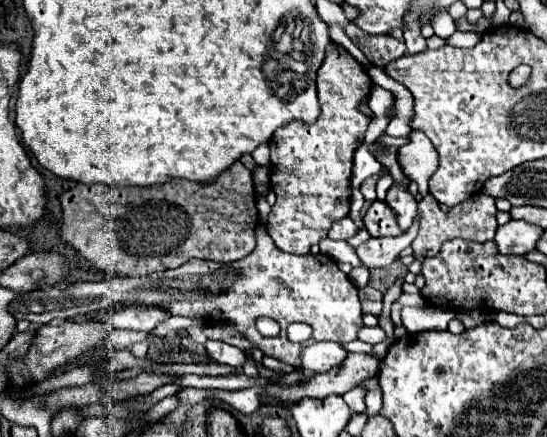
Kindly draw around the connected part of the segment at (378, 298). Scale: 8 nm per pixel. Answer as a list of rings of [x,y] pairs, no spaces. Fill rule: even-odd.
[[[371,286],[361,288],[359,290],[359,298],[361,298],[365,314],[373,314],[373,316],[381,318],[381,312],[383,312],[383,294],[379,290],[375,290]]]

